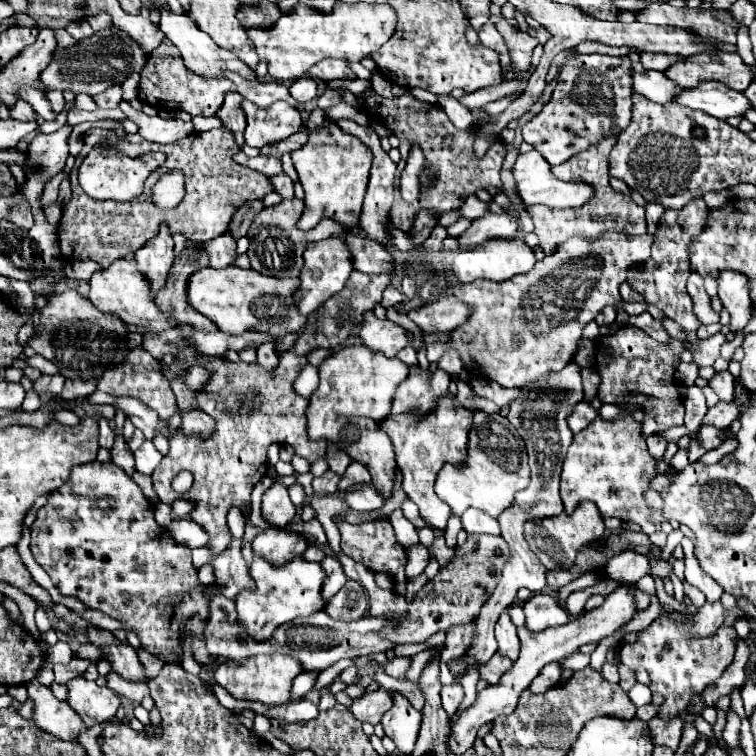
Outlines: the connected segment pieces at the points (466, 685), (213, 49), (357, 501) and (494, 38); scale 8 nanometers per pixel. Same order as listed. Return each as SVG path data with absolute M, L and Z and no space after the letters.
M474 668L470 670L470 674L464 674L460 680L458 680L458 684L464 688L464 702L460 704L460 710L466 710L468 706L472 706L474 704L474 700L476 700L476 682L478 682L478 672L474 672Z
M162 8L162 20L160 20L160 30L172 40L172 44L180 50L182 60L186 64L188 70L194 70L200 76L208 76L208 78L216 78L222 76L222 70L234 70L240 76L248 78L248 80L258 80L254 70L250 70L242 60L238 60L232 52L226 52L222 48L218 48L198 26L192 18L188 18L186 14L172 14L170 10Z
M366 484L364 488L358 488L354 492L346 492L344 500L346 500L348 508L354 512L372 512L384 504L382 496L378 496L378 492L370 484Z
M486 22L484 26L482 26L482 30L486 28L486 32L484 32L484 36L480 36L480 32L478 32L478 38L480 38L480 42L484 44L484 46L488 46L488 48L498 48L500 50L500 54L508 54L508 50L506 50L506 44L504 44L504 38L498 34L498 30L496 30L496 26L492 24L492 22Z

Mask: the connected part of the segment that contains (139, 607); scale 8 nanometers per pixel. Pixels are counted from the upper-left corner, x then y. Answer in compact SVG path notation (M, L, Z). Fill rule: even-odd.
M90 462L90 464L84 464L76 466L66 482L66 486L62 486L58 490L60 494L60 500L56 504L48 502L46 506L42 506L38 510L38 516L32 524L32 542L30 542L30 550L32 550L32 556L34 560L48 572L48 576L52 578L54 586L58 588L58 592L66 594L66 596L74 596L78 598L80 602L84 602L88 608L98 608L102 610L104 614L108 614L110 618L116 618L120 620L126 628L130 628L138 640L140 640L140 650L148 652L148 654L154 654L156 658L160 658L162 662L166 664L180 664L182 658L184 658L184 640L182 640L182 634L184 632L190 632L190 654L194 656L194 660L202 666L208 666L208 664L214 664L218 660L216 654L210 654L208 648L206 648L206 640L204 640L204 626L206 626L206 618L210 618L210 598L212 594L208 592L208 588L204 584L198 582L198 570L194 568L192 564L192 554L190 554L190 548L186 546L178 546L178 542L174 542L174 538L170 538L168 530L162 528L156 520L154 520L154 506L150 502L146 502L140 486L118 466L114 464L102 464L102 462Z

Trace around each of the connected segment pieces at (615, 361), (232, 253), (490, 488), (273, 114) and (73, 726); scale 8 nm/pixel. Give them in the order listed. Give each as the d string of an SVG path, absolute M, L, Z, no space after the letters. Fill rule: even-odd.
M624 326L616 334L600 338L598 340L598 356L596 356L596 368L602 376L600 392L598 398L608 404L620 404L620 402L630 402L630 404L640 404L644 408L644 422L642 422L642 434L650 436L656 430L668 430L674 426L684 424L684 402L680 396L680 386L674 380L674 366L678 364L678 354L684 352L684 342L680 340L670 340L668 344L660 344L654 338L650 338L646 332L634 328L634 326Z
M222 234L210 242L206 242L206 252L210 256L210 266L212 268L226 268L234 262L238 256L236 252L236 240L230 238L230 234Z
M476 412L474 428L470 430L466 468L456 470L454 466L444 466L436 480L436 494L452 508L456 516L460 516L466 508L478 508L498 518L500 512L504 512L504 508L508 508L514 502L514 494L526 488L528 484L528 454L514 426L510 426L508 418L500 414L486 416L484 412Z
M244 100L242 108L248 120L244 130L244 140L248 146L262 148L266 144L286 140L304 126L302 114L286 102L274 102L268 108L260 108L254 102Z
M36 678L26 684L28 696L34 702L32 710L32 720L40 730L46 730L48 734L54 734L56 738L62 740L76 740L78 732L84 730L82 718L74 714L74 710L66 704L56 700L50 688L42 686Z

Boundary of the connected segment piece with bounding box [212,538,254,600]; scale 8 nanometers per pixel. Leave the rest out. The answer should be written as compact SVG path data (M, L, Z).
M232 538L230 548L218 554L212 566L216 574L216 586L220 588L222 596L234 600L238 592L254 590L254 580L250 578L246 562L242 558L242 540Z

